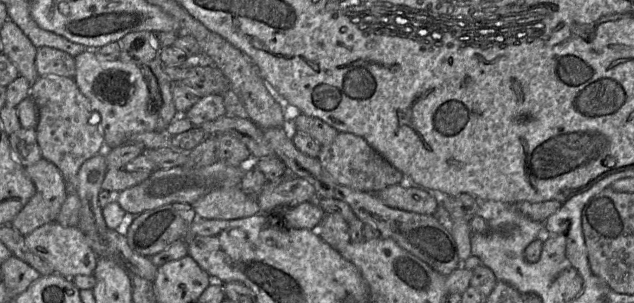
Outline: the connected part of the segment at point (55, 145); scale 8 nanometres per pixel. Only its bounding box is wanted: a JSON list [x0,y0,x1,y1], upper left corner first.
[30,76,107,227]

